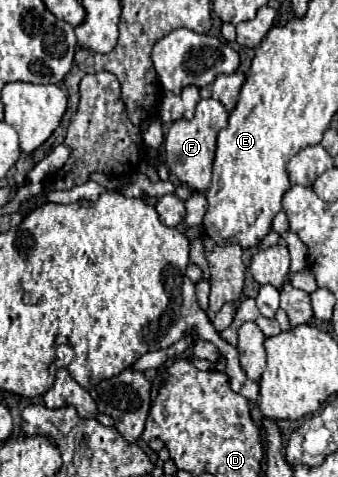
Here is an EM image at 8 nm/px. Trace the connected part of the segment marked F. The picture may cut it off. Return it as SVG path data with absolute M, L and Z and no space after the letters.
M201 99L195 109L195 117L191 121L175 121L165 137L165 165L177 175L177 179L195 189L197 193L205 193L211 185L211 169L215 159L215 141L217 133L227 125L227 109L215 99Z

